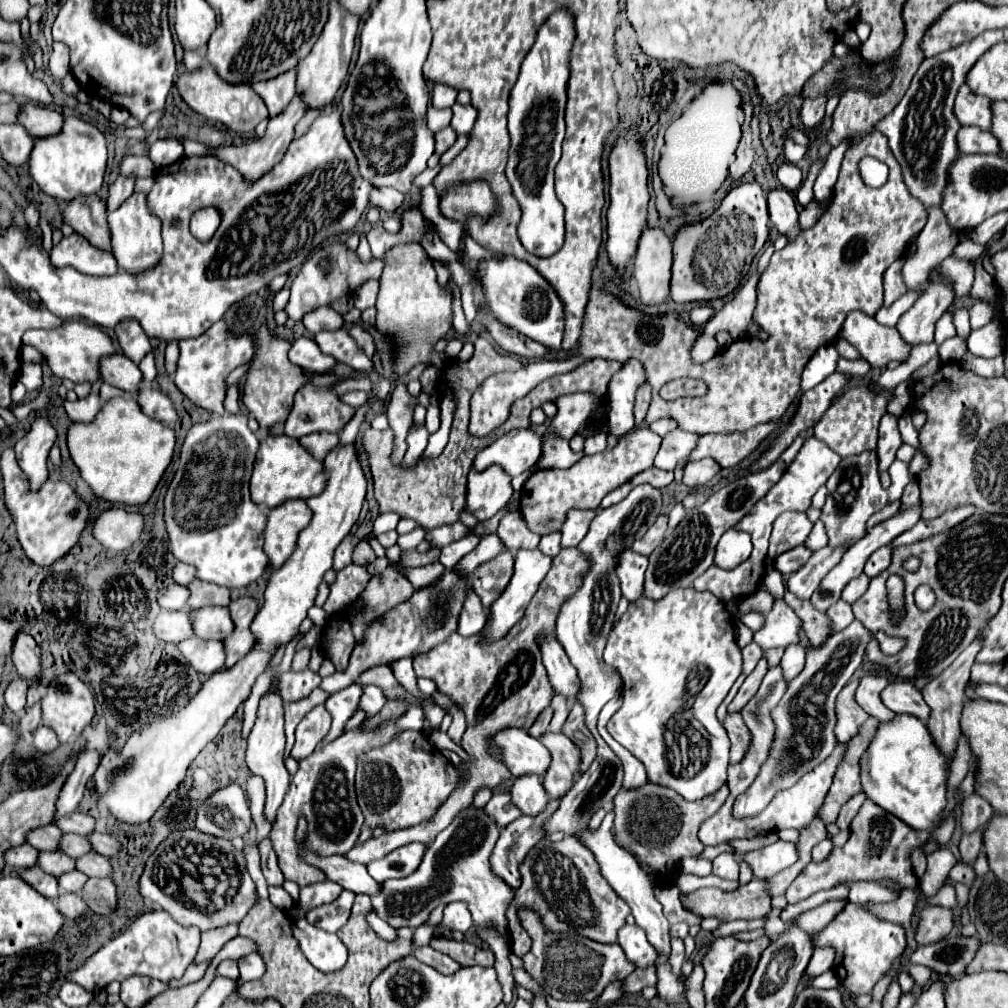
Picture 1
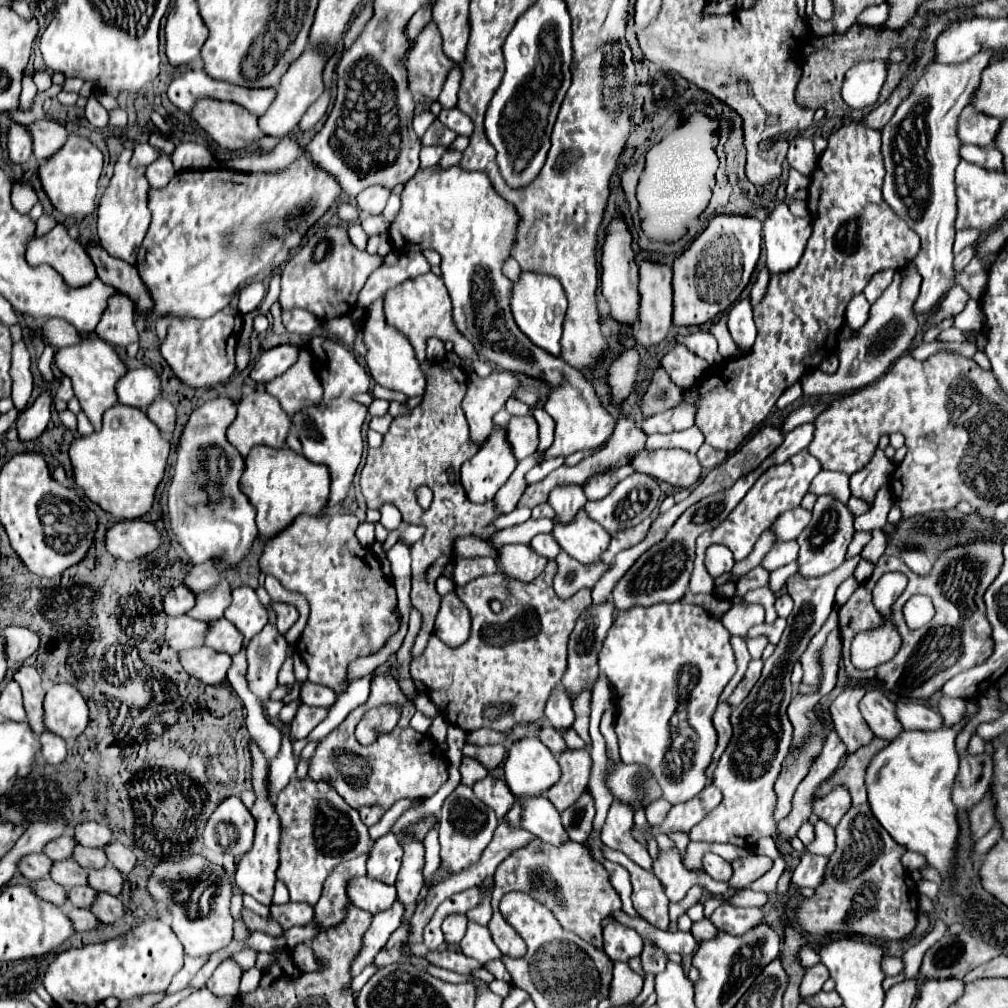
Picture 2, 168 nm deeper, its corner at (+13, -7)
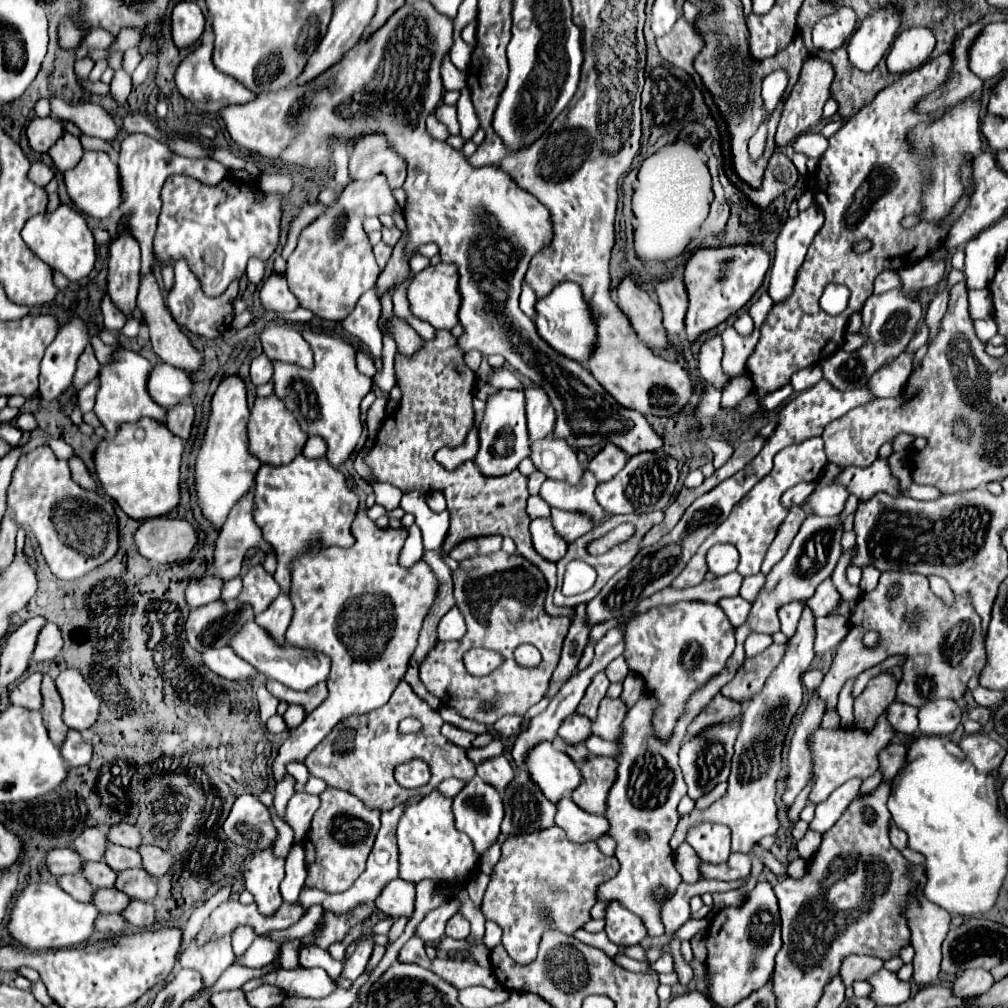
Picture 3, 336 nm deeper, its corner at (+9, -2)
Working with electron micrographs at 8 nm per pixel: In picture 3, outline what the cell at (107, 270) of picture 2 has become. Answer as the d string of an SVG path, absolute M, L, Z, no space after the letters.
M145 275L141 277L141 287L139 287L139 297L143 299L143 303L137 303L137 307L143 311L143 319L149 323L149 337L153 343L153 351L163 359L163 363L169 363L177 369L183 369L187 373L195 373L201 369L203 365L203 353L197 351L189 337L185 333L181 333L179 325L175 323L175 319L171 317L171 313L167 311L165 303L163 303L163 295L161 289L157 287L157 281L153 275Z

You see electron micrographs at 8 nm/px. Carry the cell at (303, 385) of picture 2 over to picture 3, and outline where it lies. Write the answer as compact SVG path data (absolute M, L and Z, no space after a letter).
M271 323L259 335L263 353L269 359L283 359L287 363L297 363L301 367L313 367L313 353L309 343L301 337L293 325L287 323Z

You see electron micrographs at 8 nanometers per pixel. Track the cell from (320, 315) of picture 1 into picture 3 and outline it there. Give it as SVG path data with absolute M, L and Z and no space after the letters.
M271 271L263 279L261 289L259 289L259 297L261 297L263 307L277 311L277 313L289 313L289 311L295 311L299 307L295 295L287 287L285 275L281 275L277 271Z

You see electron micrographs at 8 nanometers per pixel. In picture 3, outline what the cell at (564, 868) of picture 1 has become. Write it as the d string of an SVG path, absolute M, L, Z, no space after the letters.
M551 827L531 835L509 835L501 845L501 859L493 867L489 887L481 903L481 911L485 919L491 919L501 925L503 947L511 955L511 959L525 965L535 959L541 935L545 931L557 929L571 935L591 919L589 911L597 901L597 885L611 879L611 875L617 875L617 871L619 863L615 857L603 855L595 843L571 843L561 827Z

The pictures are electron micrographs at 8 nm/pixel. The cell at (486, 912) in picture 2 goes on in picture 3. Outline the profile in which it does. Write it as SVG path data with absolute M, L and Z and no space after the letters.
M495 841L495 843L493 843L493 845L483 853L479 869L481 869L483 873L491 875L491 871L493 871L493 863L495 863L495 859L499 859L499 857L501 857L501 851L499 851L499 843Z

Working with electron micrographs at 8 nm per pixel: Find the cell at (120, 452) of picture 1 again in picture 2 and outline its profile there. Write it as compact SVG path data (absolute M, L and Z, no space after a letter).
M117 404L103 414L103 426L99 432L93 432L91 436L77 436L71 442L69 460L71 460L75 484L85 492L85 496L91 502L99 504L105 512L113 514L115 518L131 520L131 518L141 518L143 514L147 514L151 510L155 490L165 472L169 448L171 448L171 444L161 436L159 428L139 408Z

